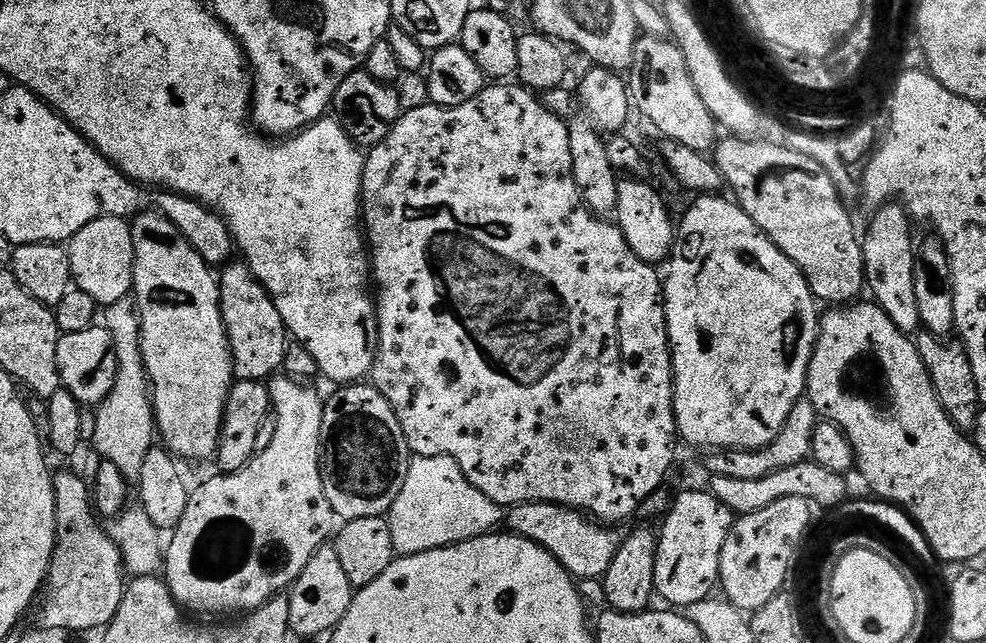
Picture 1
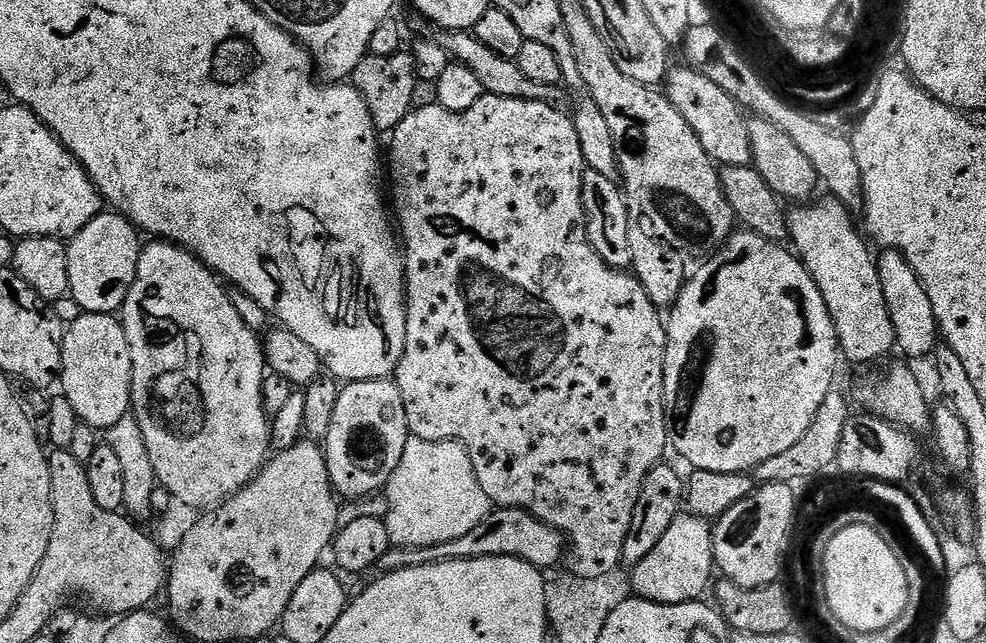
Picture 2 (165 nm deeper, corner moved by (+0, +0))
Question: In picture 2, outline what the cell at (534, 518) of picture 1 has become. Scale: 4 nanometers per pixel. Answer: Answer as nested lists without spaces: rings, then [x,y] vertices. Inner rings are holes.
[[[493,507],[474,530],[462,534],[462,538],[454,538],[454,542],[446,542],[429,548],[389,548],[378,565],[381,573],[397,572],[403,568],[413,568],[423,564],[437,564],[443,560],[473,560],[487,556],[509,556],[525,560],[541,570],[549,570],[556,563],[561,563],[566,552],[564,535],[557,528],[552,528],[546,522],[534,518],[534,514],[525,508]]]

